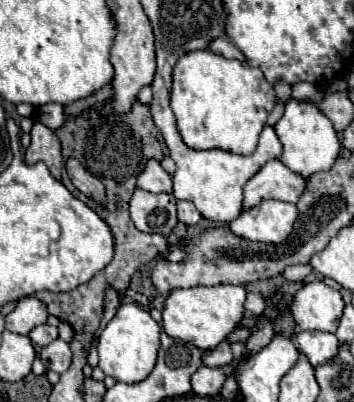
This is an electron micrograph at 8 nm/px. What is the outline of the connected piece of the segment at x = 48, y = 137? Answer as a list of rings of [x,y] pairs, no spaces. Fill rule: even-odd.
[[[41,121],[33,123],[31,129],[31,145],[25,151],[25,161],[29,165],[43,161],[51,175],[59,181],[61,179],[61,169],[63,169],[63,159],[61,159],[61,143],[55,137],[51,129],[47,129]]]

